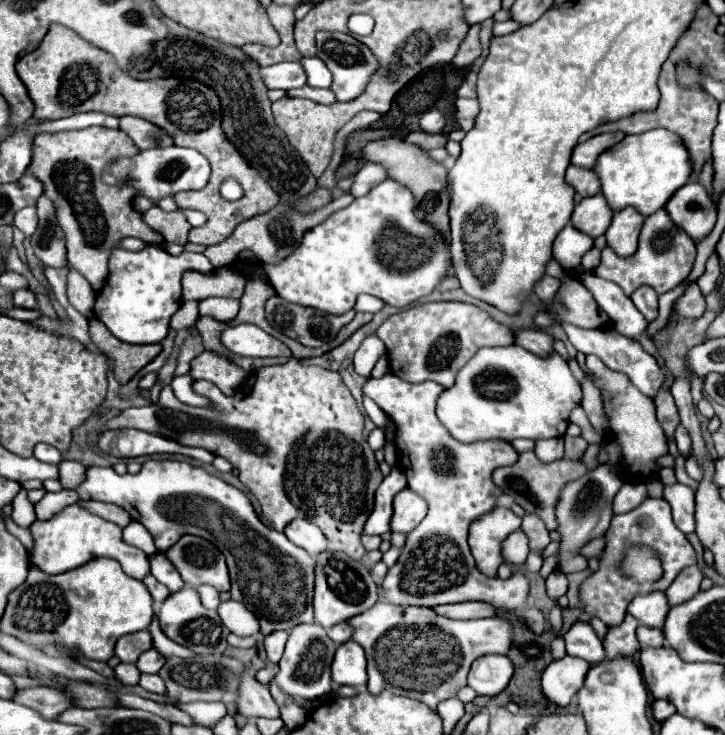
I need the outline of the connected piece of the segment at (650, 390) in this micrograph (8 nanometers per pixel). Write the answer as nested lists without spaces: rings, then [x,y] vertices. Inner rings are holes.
[[[562,323],[562,327],[564,327],[564,331],[566,331],[570,343],[572,343],[580,353],[584,353],[584,355],[590,355],[590,353],[592,353],[592,355],[598,355],[610,369],[628,375],[628,379],[630,379],[642,393],[646,393],[646,395],[652,397],[652,399],[656,397],[658,389],[660,389],[662,383],[664,383],[664,373],[662,373],[658,361],[656,361],[650,353],[646,353],[638,341],[624,337],[624,335],[620,335],[618,331],[614,331],[614,329],[582,329],[582,327],[576,327],[576,325],[570,325],[570,323]]]

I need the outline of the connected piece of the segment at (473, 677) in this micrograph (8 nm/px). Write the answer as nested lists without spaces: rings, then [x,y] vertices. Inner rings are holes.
[[[484,655],[472,663],[468,685],[478,695],[498,695],[514,675],[514,665],[506,655]]]

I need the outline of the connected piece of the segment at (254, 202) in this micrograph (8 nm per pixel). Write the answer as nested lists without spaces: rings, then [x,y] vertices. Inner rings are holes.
[[[54,23],[40,47],[24,55],[16,63],[18,77],[24,79],[32,101],[36,103],[34,117],[38,119],[60,119],[80,111],[102,111],[110,115],[136,115],[144,117],[158,127],[162,127],[176,145],[198,149],[212,167],[210,181],[199,191],[184,191],[174,195],[176,204],[181,209],[198,209],[208,215],[204,227],[190,229],[188,241],[216,245],[246,219],[262,215],[280,203],[280,195],[270,187],[270,183],[248,163],[244,155],[232,147],[232,141],[222,129],[222,109],[218,95],[204,85],[174,85],[174,79],[132,79],[128,73],[116,67],[116,59],[106,51],[100,51],[96,45],[80,39],[68,27]],[[68,101],[68,103],[66,103]],[[226,173],[236,177],[244,187],[244,197],[238,201],[226,201],[220,195],[220,185],[226,179]]]

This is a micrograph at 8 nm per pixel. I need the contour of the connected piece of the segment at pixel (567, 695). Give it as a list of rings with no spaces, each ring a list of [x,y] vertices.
[[[562,657],[548,665],[542,675],[542,691],[548,701],[566,707],[576,691],[584,685],[586,673],[592,665],[580,657]]]

